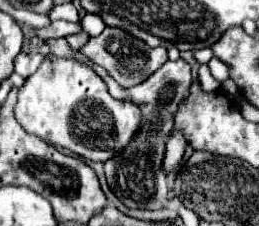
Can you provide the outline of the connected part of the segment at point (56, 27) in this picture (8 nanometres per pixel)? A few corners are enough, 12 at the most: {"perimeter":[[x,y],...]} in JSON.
{"perimeter":[[53,21],[45,29],[37,29],[39,39],[67,37],[81,33],[79,23]]}

